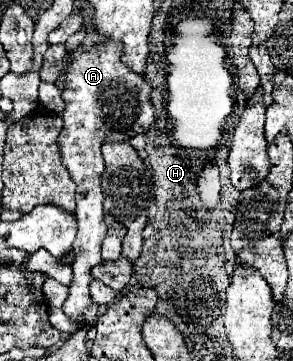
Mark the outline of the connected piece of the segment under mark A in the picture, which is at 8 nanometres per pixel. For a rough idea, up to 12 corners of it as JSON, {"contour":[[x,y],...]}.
{"contour":[[122,42],[68,54],[62,164],[76,182],[70,294],[92,304],[106,236],[100,146],[148,132],[152,86]]}

